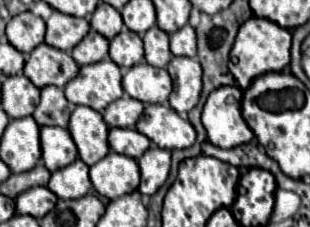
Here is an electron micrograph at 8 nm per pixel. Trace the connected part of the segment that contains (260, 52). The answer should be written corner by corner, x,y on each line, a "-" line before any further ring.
250,17
246,23
242,23
234,47
230,51
228,69
238,81
242,89
246,89
258,75
268,71
282,71
290,63
290,31
260,17

